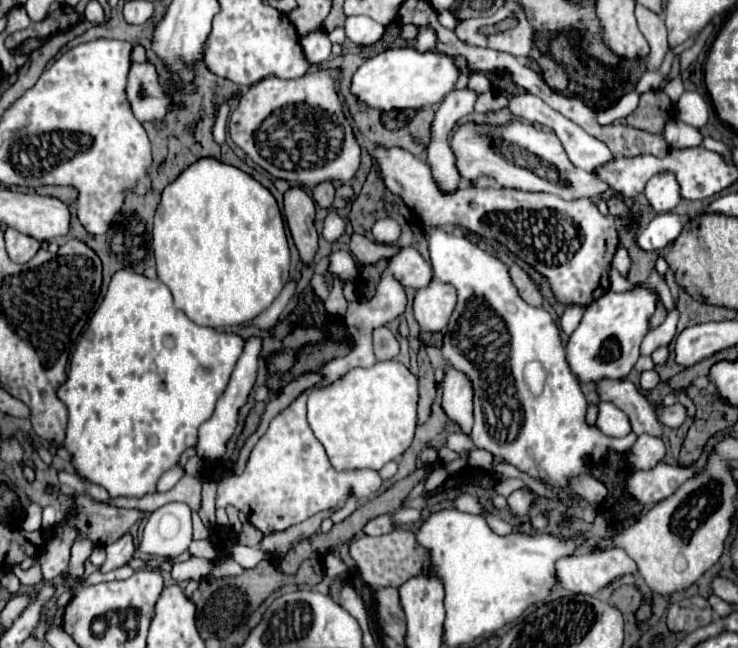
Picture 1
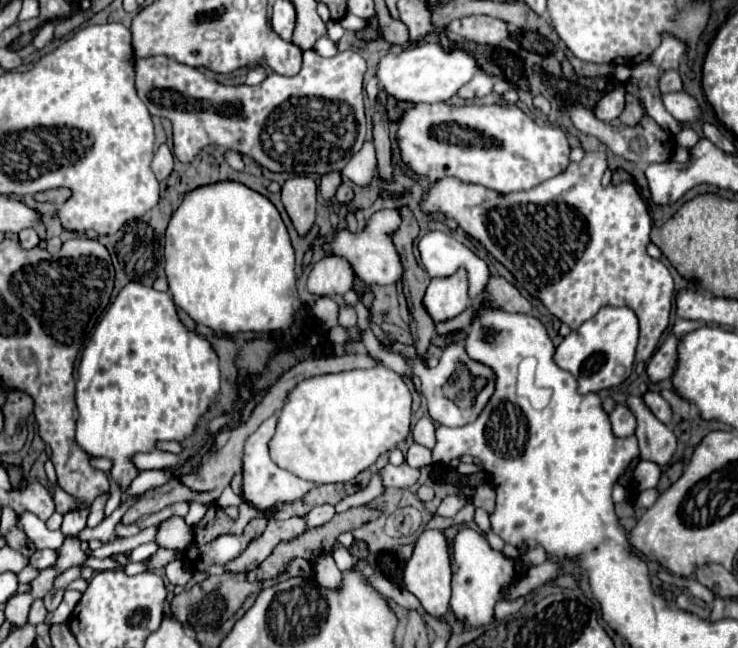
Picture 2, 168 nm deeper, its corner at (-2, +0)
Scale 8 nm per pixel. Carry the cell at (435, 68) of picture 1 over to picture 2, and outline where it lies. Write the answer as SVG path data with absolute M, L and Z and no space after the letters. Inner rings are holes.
M424 43L404 49L400 53L388 53L378 65L378 79L380 79L380 89L396 97L398 101L438 103L438 101L448 101L452 95L456 95L458 89L466 85L476 71L478 71L478 61L472 53L464 49L448 51L438 43Z

